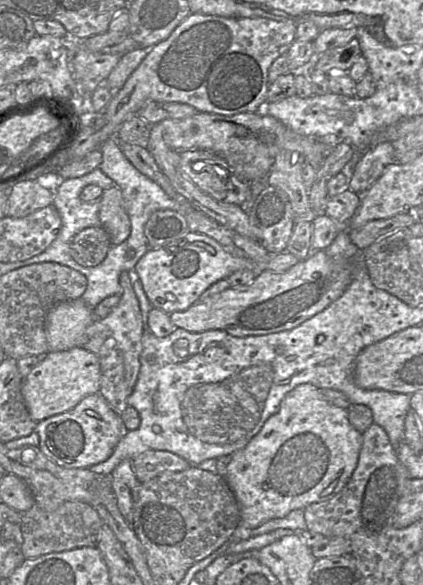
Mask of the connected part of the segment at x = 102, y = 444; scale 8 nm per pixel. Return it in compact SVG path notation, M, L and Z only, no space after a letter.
M98 392L84 397L74 408L37 422L38 447L50 460L65 468L89 468L107 460L128 431L117 414Z

